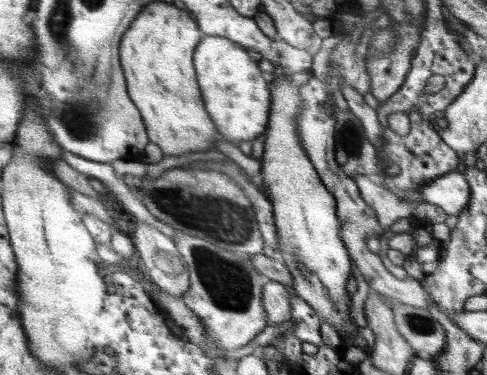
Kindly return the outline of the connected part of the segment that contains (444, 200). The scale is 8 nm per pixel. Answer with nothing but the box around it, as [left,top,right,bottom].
[419,170,471,216]

